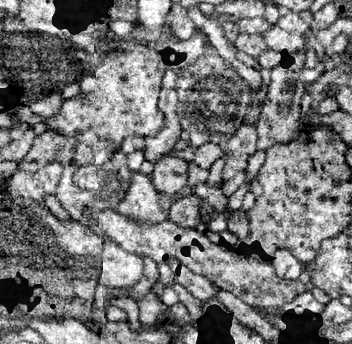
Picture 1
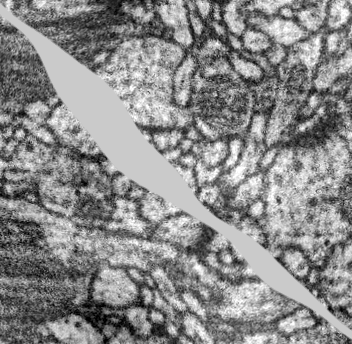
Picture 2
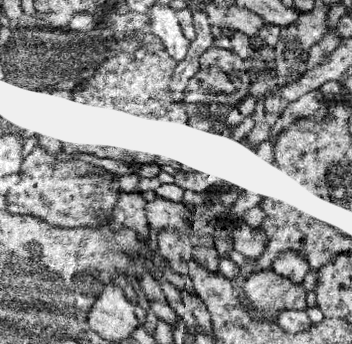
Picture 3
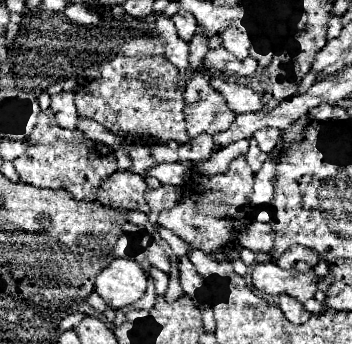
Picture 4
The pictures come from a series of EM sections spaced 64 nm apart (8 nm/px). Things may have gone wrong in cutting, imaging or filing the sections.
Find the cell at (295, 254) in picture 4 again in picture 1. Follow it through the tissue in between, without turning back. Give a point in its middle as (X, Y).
(286, 265)

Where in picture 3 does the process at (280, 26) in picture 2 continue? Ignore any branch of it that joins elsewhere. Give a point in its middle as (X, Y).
(267, 6)

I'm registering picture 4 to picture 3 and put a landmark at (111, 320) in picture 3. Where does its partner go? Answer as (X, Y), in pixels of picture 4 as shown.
(120, 285)

